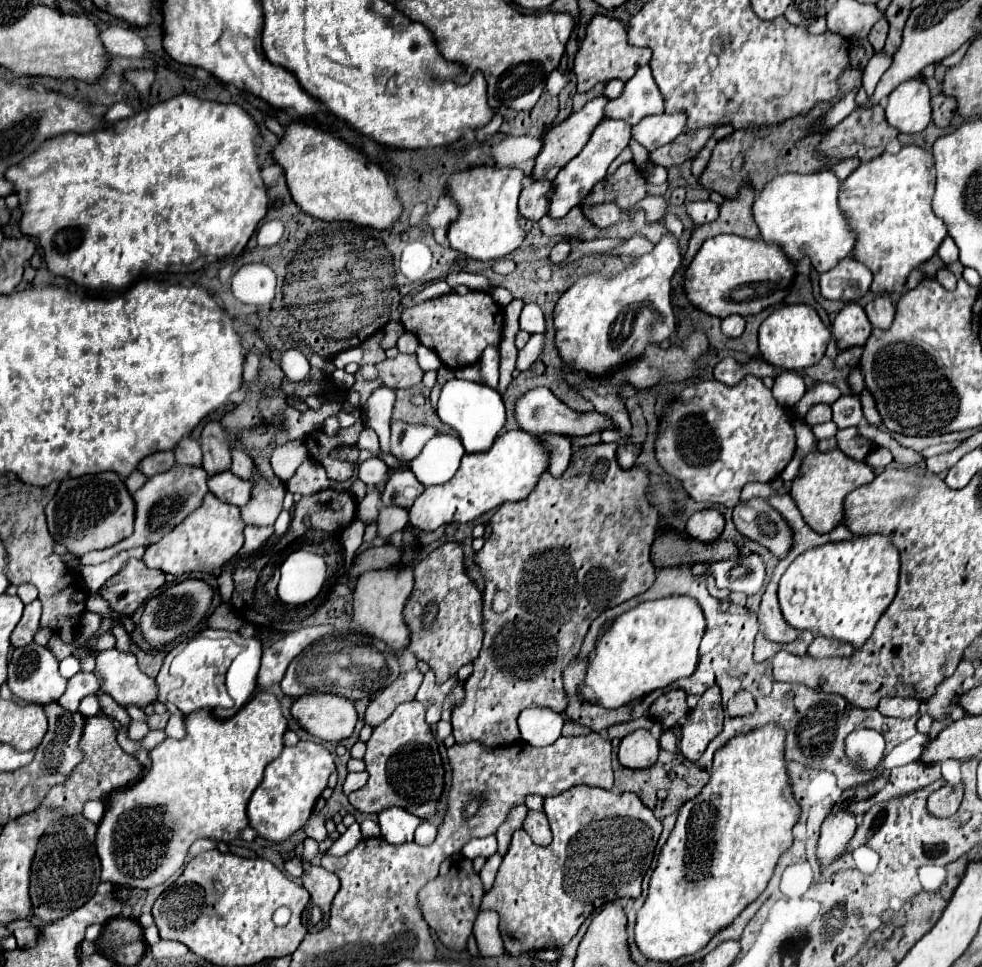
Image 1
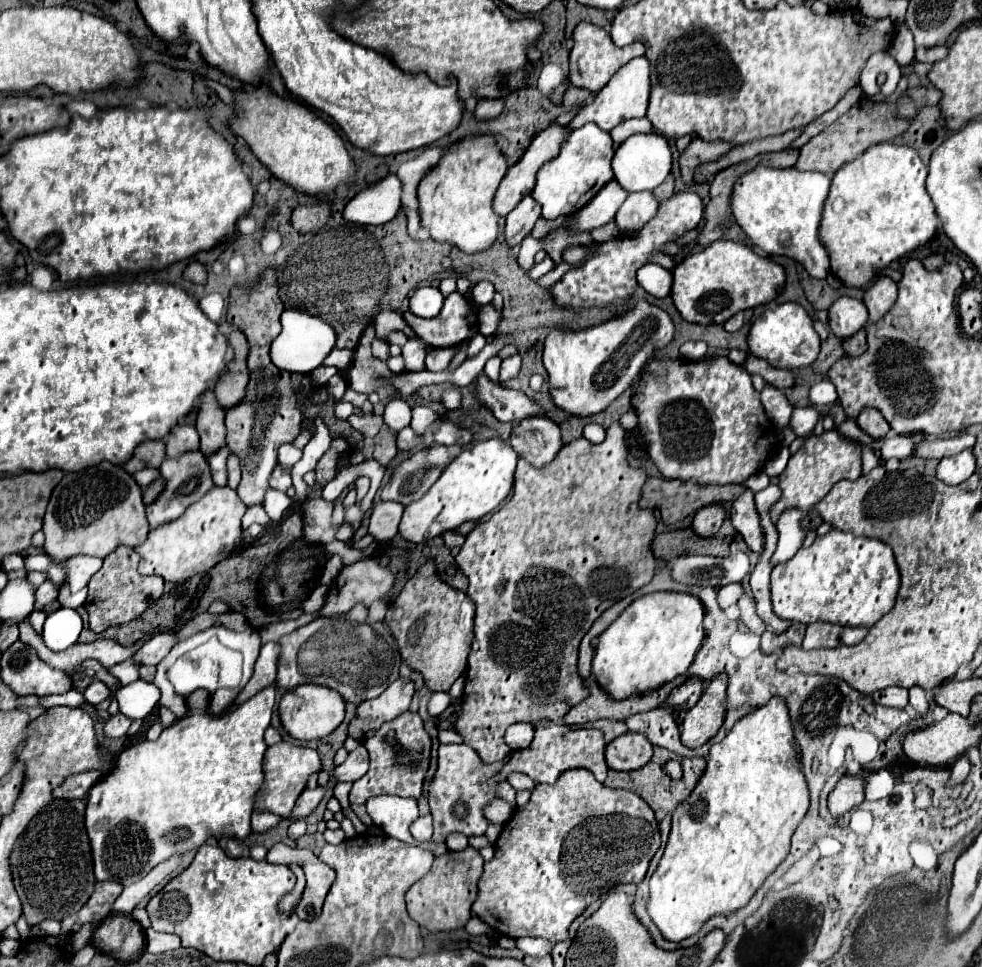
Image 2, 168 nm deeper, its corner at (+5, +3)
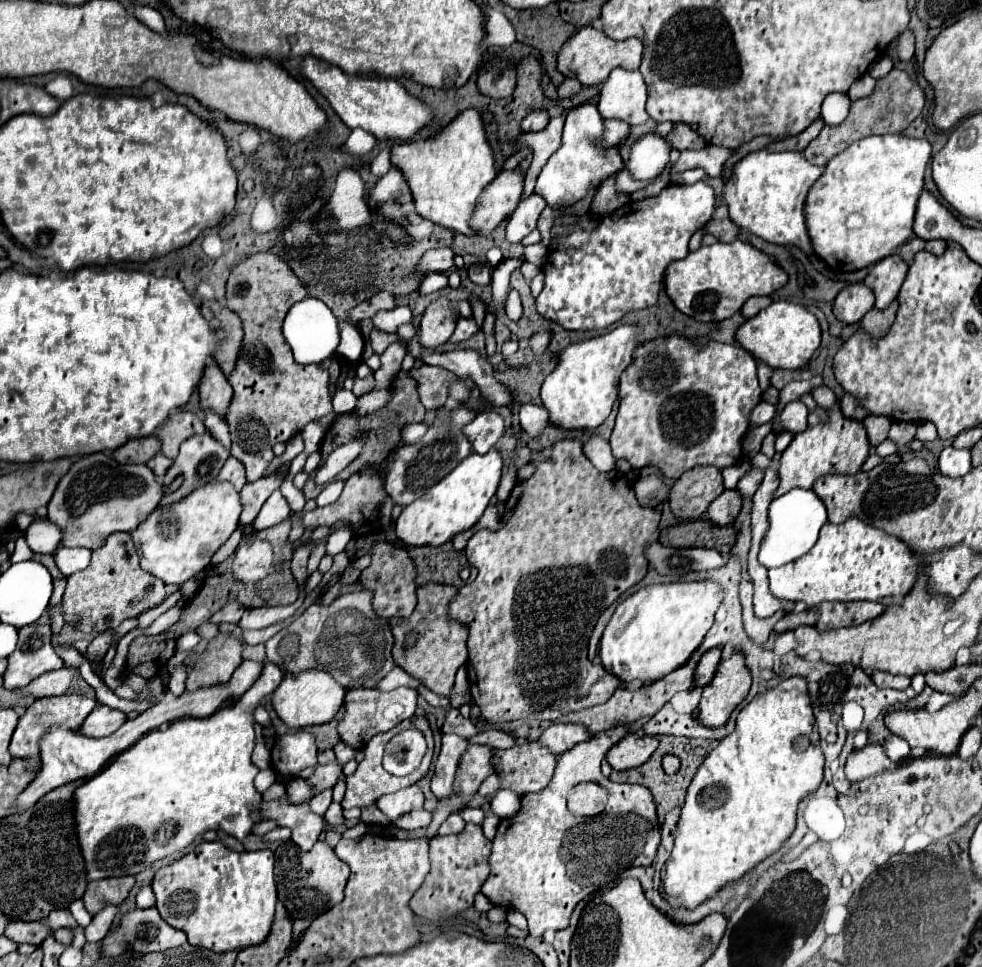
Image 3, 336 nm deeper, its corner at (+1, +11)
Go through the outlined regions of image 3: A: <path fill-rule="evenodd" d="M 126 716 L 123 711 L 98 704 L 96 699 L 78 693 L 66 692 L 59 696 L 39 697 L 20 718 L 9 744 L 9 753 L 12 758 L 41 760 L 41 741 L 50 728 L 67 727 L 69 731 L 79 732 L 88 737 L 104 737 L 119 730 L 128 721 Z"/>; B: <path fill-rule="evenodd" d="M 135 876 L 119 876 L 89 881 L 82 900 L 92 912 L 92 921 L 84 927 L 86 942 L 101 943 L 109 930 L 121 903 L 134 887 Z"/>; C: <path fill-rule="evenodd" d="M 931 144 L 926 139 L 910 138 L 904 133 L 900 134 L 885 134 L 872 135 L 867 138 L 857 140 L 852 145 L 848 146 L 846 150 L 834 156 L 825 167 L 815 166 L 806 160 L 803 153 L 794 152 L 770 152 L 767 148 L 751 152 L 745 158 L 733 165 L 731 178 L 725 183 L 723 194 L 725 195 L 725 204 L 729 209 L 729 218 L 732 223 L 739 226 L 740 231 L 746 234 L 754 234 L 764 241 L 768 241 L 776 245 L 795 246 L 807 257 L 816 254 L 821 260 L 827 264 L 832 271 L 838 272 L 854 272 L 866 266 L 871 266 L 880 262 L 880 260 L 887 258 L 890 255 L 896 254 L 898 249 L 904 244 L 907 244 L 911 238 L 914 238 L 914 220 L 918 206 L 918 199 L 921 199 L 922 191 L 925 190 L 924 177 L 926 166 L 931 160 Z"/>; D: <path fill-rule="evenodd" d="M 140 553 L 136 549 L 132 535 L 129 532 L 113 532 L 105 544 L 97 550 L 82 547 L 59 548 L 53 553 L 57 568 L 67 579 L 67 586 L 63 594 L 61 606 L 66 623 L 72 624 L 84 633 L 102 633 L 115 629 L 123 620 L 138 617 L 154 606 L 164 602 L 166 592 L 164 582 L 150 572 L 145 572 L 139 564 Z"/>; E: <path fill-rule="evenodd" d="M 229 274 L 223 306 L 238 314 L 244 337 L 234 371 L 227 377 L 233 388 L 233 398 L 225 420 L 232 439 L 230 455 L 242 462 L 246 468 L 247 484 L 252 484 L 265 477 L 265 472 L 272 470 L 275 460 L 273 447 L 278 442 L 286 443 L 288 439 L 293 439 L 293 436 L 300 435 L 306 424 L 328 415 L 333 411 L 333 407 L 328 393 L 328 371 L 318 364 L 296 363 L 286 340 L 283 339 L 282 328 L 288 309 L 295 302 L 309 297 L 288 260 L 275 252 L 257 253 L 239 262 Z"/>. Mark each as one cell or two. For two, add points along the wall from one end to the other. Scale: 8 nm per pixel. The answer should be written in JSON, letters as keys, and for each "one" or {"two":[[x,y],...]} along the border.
{"A":{"two":[[97,703],[79,727],[79,731]]},"B":{"two":[[120,903],[107,904],[92,914]]},"C":{"two":[[824,167],[822,173],[810,188],[804,206],[805,225],[815,253]]},"D":{"two":[[93,550],[89,565],[66,578]]},"E":"one"}

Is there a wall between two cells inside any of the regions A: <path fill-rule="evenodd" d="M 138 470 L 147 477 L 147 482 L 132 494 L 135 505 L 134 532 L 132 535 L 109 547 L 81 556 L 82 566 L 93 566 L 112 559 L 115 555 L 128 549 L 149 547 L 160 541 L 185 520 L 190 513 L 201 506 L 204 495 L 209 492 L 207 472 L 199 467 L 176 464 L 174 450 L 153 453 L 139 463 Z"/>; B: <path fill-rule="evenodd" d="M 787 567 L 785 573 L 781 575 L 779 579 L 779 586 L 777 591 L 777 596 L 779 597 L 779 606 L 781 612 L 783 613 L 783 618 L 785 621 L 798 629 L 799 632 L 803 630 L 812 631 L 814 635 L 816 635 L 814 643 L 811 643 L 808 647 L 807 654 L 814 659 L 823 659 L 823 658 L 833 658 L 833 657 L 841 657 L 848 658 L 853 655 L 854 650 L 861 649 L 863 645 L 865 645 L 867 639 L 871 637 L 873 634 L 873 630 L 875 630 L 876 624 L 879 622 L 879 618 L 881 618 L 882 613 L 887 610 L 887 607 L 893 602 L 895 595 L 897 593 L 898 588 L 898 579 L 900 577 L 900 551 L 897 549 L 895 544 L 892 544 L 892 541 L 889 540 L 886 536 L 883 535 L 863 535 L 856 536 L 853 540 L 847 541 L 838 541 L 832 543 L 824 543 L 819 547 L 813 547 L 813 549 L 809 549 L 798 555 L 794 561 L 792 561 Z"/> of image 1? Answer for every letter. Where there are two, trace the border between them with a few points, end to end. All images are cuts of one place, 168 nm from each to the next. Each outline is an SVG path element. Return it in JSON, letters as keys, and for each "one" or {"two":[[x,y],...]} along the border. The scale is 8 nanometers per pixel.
{"A":{"two":[[175,464],[166,471],[158,472],[148,478]]},"B":{"two":[[816,635],[820,634],[827,638],[847,642],[854,649]]}}

